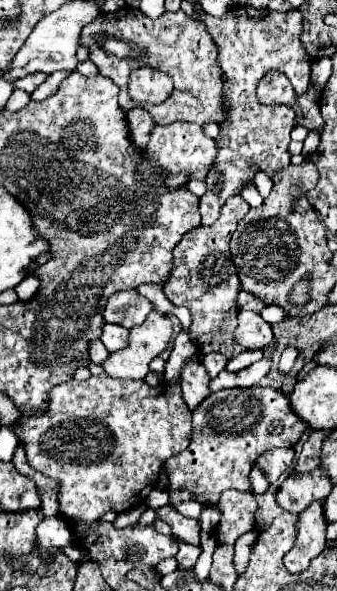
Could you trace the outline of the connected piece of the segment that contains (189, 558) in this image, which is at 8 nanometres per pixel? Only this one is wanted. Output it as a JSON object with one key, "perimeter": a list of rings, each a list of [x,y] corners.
{"perimeter":[[[176,536],[174,540],[178,542],[178,554],[176,554],[176,560],[178,560],[178,566],[180,568],[194,568],[198,556],[202,554],[202,548],[200,546],[194,546],[194,544],[186,544],[186,542],[180,542]]]}

